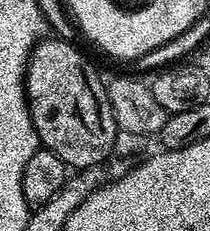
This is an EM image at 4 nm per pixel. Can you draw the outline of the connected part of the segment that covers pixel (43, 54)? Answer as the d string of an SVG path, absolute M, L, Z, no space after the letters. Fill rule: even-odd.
M48 36L32 49L28 70L24 74L24 93L28 95L28 111L40 137L41 147L54 152L54 156L58 156L58 160L62 160L73 171L83 172L99 167L99 162L107 160L108 153L116 146L118 131L105 79L100 79L99 72L84 59L83 52L75 50L72 44L59 36Z

